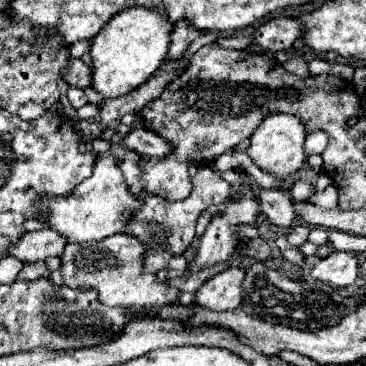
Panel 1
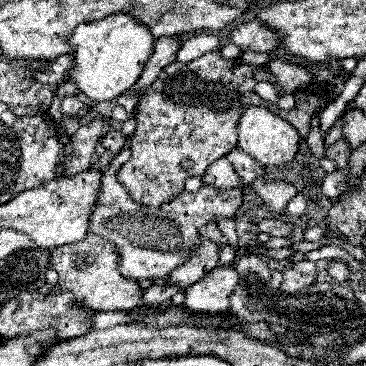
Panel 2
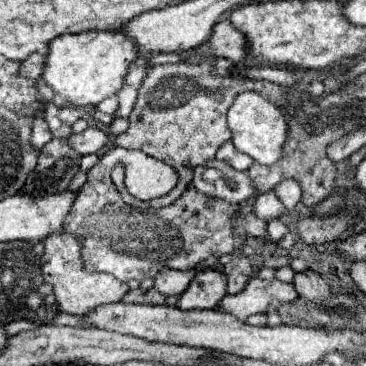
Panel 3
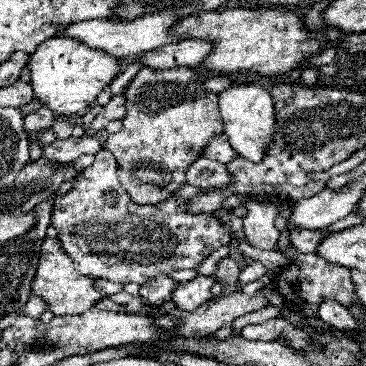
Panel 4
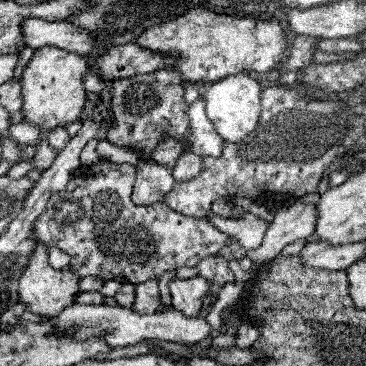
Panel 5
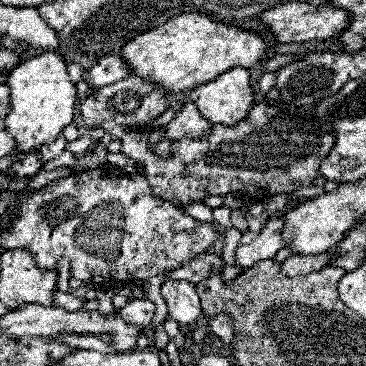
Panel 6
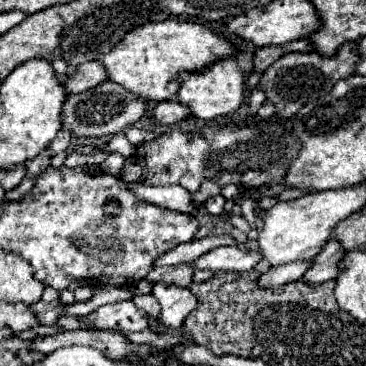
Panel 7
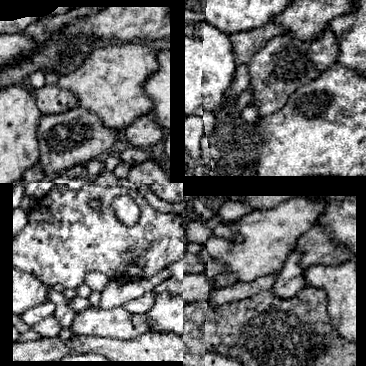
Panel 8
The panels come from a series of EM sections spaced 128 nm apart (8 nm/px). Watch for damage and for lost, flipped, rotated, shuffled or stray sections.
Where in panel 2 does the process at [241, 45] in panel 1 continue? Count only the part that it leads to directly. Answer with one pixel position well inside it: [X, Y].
[195, 47]

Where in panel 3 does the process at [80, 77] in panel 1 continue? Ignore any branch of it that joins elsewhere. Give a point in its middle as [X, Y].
[30, 69]

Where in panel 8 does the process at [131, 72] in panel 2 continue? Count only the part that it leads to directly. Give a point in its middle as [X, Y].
[4, 147]

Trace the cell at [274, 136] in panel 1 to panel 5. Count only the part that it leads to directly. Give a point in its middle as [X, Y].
[234, 103]

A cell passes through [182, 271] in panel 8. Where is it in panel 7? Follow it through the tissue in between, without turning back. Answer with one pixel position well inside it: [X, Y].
[220, 259]

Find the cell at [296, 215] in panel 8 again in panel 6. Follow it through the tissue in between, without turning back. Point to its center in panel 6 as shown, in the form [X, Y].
[314, 226]

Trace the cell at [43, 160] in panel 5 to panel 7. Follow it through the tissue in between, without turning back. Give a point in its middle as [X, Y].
[10, 180]

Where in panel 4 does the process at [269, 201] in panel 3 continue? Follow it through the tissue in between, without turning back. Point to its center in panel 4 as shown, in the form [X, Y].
[259, 230]

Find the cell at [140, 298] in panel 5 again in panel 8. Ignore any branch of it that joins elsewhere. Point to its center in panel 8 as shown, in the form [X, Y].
[118, 323]

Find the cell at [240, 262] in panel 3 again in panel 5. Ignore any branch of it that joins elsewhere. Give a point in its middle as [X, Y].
[215, 269]

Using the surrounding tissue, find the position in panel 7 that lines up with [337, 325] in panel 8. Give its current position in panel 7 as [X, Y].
[348, 324]

